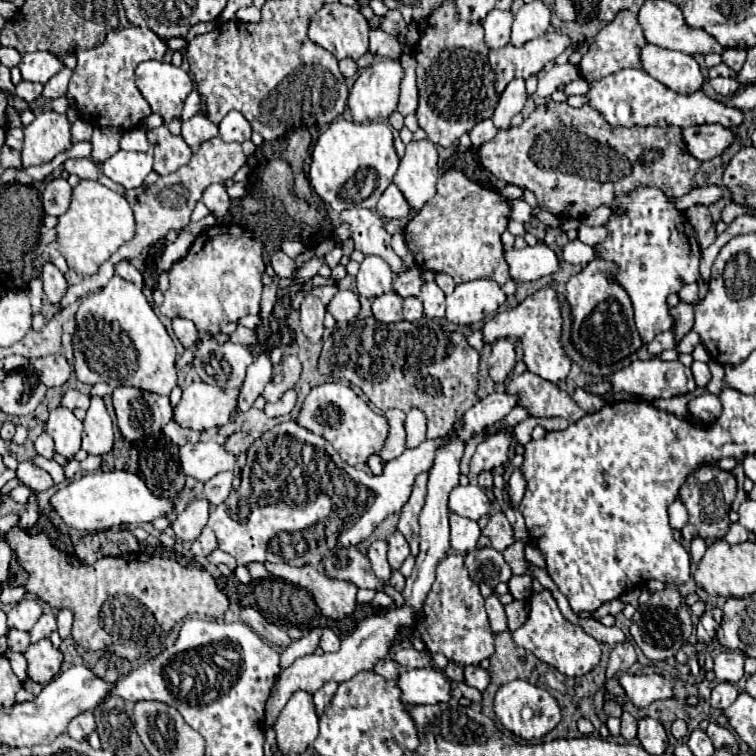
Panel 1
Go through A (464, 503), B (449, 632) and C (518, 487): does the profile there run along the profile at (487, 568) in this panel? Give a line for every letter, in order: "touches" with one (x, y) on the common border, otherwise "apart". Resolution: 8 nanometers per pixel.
A: apart
B: touches (468, 570)
C: apart

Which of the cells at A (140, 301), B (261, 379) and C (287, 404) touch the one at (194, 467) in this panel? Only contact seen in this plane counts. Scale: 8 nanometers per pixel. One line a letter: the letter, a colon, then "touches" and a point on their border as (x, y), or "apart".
A: apart
B: apart
C: apart

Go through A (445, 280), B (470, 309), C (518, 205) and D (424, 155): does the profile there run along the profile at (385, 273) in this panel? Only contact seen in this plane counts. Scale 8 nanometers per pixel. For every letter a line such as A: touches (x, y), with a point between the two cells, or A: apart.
A: apart
B: apart
C: apart
D: apart

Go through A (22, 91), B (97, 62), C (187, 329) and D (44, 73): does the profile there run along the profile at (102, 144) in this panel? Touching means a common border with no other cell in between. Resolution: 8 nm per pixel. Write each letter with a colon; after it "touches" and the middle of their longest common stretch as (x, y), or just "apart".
A: apart
B: touches (109, 126)
C: apart
D: apart

